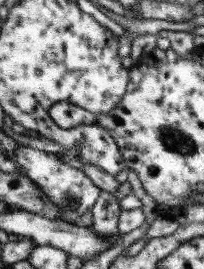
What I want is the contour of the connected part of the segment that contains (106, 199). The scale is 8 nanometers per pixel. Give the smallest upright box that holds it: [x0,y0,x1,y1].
[89,191,122,237]

